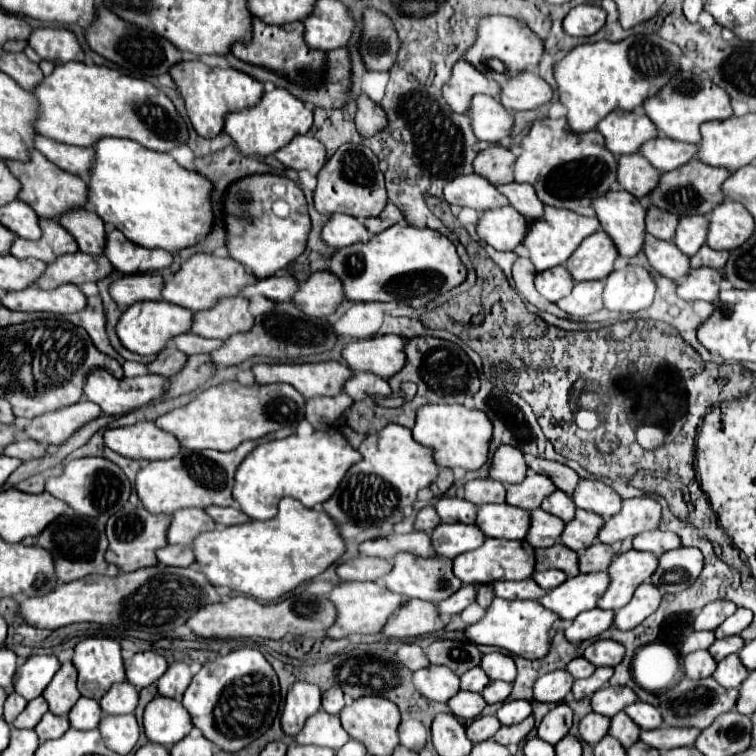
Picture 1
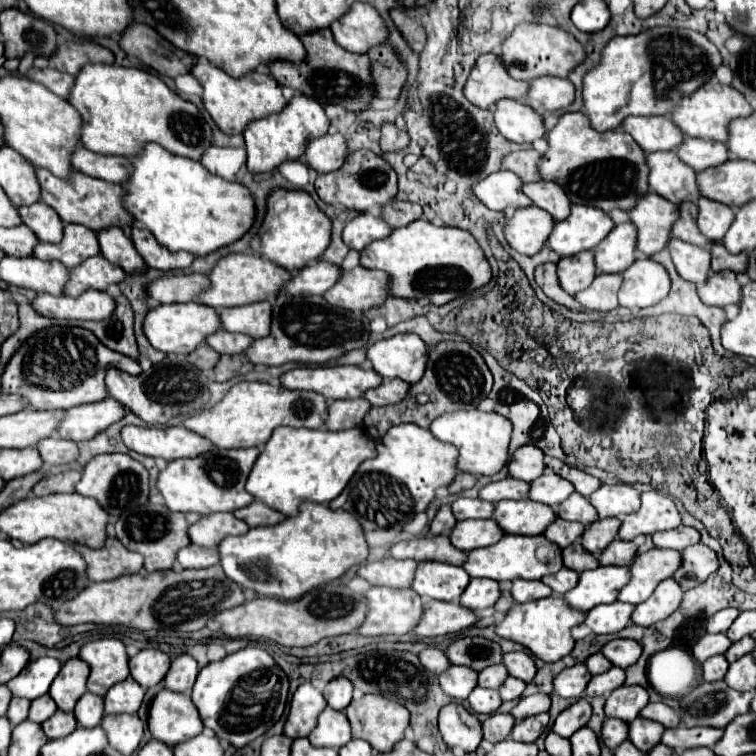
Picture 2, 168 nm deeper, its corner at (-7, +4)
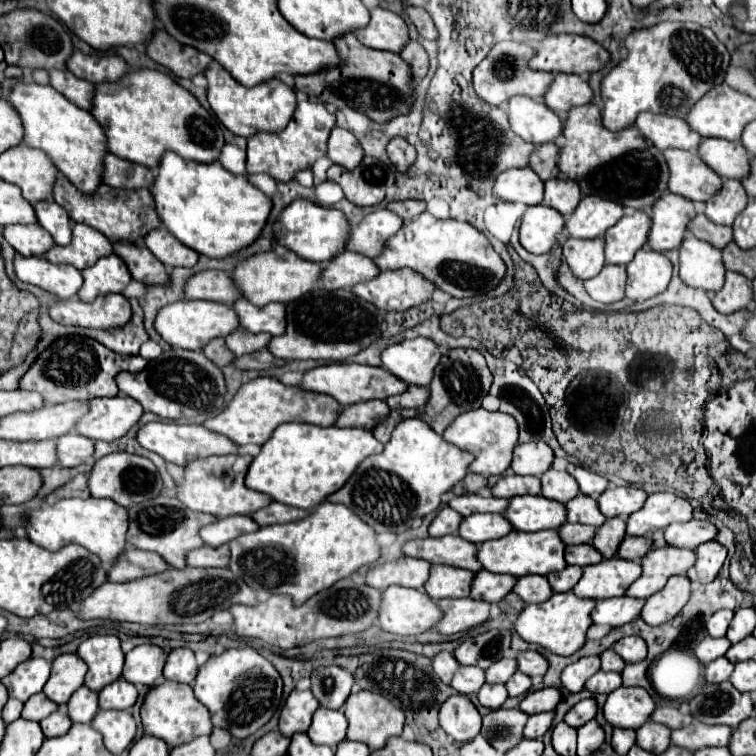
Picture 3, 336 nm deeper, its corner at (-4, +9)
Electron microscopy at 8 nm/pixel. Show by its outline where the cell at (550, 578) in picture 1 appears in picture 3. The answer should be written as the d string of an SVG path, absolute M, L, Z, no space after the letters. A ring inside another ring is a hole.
M568 565L566 569L558 571L558 573L548 573L546 579L550 583L550 587L554 591L572 591L572 587L580 581L582 577L582 567L576 567L576 565Z

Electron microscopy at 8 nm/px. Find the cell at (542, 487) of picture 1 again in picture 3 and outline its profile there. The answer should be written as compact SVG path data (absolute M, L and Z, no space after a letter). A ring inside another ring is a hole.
M548 469L540 481L542 481L542 495L548 499L554 499L558 503L570 501L572 497L576 497L580 493L576 479L566 471Z

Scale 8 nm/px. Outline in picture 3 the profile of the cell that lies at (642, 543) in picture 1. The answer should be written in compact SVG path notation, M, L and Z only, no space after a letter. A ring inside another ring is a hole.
M688 521L688 523L672 523L664 529L664 539L668 545L696 549L700 543L712 541L716 537L716 527L710 521Z

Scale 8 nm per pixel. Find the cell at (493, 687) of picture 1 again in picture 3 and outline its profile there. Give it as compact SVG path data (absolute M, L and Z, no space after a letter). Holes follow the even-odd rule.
M516 671L516 673L508 679L508 683L506 683L506 689L508 689L508 695L510 695L510 697L524 695L524 693L530 691L530 687L532 687L530 677L524 675L524 673L520 673L520 671Z

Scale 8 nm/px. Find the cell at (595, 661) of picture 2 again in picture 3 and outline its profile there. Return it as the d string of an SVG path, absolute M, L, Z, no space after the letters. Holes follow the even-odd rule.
M606 649L604 653L600 653L600 661L602 661L602 669L604 671L618 671L624 669L624 661L620 661L620 657L616 657L616 653L612 649Z

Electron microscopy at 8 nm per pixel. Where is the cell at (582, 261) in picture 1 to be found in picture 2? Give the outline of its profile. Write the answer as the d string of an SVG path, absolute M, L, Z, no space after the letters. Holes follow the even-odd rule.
M631 222L617 224L603 242L599 242L595 252L595 264L599 272L623 272L635 262L635 238L637 230Z

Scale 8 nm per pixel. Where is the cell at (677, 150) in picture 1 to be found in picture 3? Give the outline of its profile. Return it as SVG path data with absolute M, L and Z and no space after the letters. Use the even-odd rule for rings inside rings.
M704 139L698 145L698 155L720 177L740 179L740 177L744 177L744 173L748 173L748 161L750 161L750 157L742 149L740 141Z

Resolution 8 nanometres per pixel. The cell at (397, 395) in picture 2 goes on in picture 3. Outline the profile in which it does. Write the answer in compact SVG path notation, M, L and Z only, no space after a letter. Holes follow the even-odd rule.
M408 385L408 389L400 395L392 395L386 399L390 409L398 407L420 407L428 399L428 387L418 387L418 385Z

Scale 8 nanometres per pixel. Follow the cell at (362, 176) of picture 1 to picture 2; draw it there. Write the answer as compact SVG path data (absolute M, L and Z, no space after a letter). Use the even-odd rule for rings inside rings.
M357 150L347 156L347 162L341 170L329 172L329 174L319 174L315 180L317 194L321 200L329 204L341 204L349 210L357 212L367 212L373 206L385 206L389 204L395 194L397 194L397 174L395 170L377 154L369 150Z

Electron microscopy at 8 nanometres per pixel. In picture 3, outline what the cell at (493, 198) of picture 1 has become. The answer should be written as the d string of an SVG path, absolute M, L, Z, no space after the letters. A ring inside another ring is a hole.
M522 167L522 169L502 171L494 181L492 193L502 201L536 205L536 203L542 203L544 191L542 191L540 177L532 169Z

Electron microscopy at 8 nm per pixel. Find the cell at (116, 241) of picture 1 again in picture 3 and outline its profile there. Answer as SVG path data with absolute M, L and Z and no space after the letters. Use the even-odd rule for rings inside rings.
M164 227L152 229L144 237L144 245L150 253L162 261L166 267L194 267L198 261L198 253L186 245L182 245L176 237L172 237Z

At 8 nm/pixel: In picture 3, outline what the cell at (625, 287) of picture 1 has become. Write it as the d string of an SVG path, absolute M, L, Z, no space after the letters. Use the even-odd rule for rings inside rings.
M642 247L626 269L626 297L632 301L646 301L662 293L672 275L672 263L662 253L648 247Z

